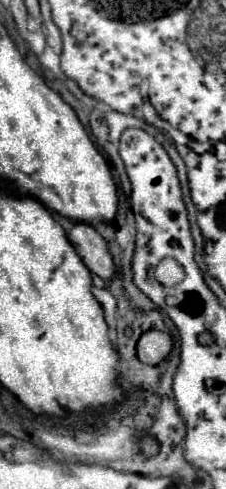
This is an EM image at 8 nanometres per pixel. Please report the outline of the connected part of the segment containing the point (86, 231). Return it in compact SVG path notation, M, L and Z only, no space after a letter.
M75 223L69 233L69 241L73 243L75 251L79 253L79 257L83 259L91 273L99 275L107 283L117 275L105 239L91 225Z

